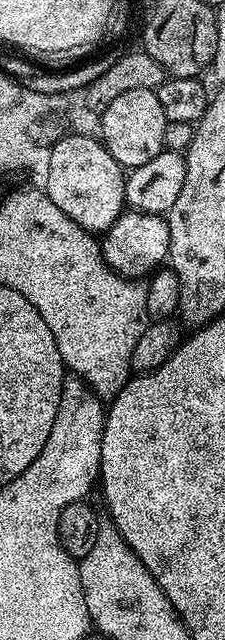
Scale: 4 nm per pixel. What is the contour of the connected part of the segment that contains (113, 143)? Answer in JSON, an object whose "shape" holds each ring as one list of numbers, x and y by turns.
{"shape":[[156,89,126,90,126,94,118,94,106,110,99,113,100,132,99,139,110,150,110,154,120,163,120,167,131,170,150,162,160,152,165,151,164,135,168,119,162,114,162,106,158,102]]}

